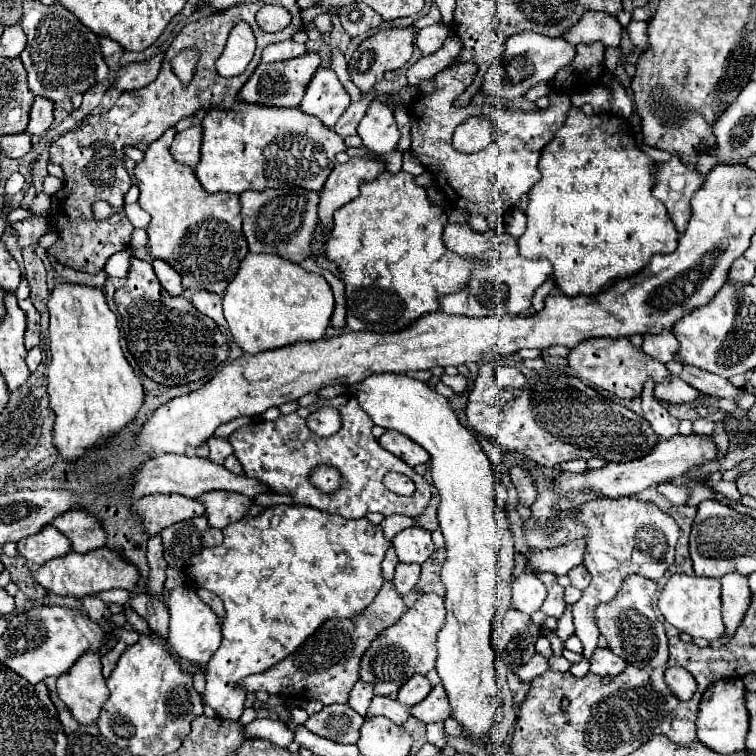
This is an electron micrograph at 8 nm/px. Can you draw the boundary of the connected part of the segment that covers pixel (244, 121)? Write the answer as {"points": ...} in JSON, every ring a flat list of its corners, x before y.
{"points":[[236,102,228,112,210,110,202,120,202,128,202,154,196,166,196,176,206,192,242,194,246,190,266,188,306,188,318,192,334,168,334,156,346,150,342,136,326,128,314,116,304,114,300,108,264,108,258,104]]}

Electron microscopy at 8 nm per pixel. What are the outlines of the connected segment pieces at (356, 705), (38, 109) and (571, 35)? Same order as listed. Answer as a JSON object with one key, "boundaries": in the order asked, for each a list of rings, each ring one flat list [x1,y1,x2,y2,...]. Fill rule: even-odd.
{"boundaries":[[[358,680,350,692,350,700,348,700,348,706,354,708,360,716,366,716,368,712,368,706,370,706,370,700,374,696,374,690,370,684]],[[42,96,34,98,32,110,30,110,30,124,26,128,26,132,30,134,44,134,54,122,54,102,50,100,42,100]],[[588,10,580,16,578,24,574,28,566,30,566,42,570,44,588,44,588,42,602,42,604,46,620,46,622,26,616,20,616,16]]]}

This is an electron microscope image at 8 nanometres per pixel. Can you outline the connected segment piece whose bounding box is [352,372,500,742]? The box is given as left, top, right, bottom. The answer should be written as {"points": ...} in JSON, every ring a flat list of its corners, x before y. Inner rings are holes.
{"points":[[372,374,362,382,356,382,354,396,360,404,360,408,372,418,376,426,382,426,386,430,396,430,404,436,408,436,412,442,422,446,430,454,430,472,432,472,432,486,438,490,440,504,438,504,438,524,440,532,446,542,446,562,442,564,442,584,446,586,444,606,446,606,446,620,442,630,436,638,438,648,438,660,436,670,442,678,442,686,448,692,450,706,452,706,452,718,458,720,466,736,470,740,480,742,480,736,490,736,490,730,494,726,494,720,498,716,498,684,494,680,494,652,490,646,490,624,494,616,496,606,496,594,498,594,498,566,496,556,500,550,500,534,494,518,494,476,490,460,483,452,476,438,465,428,456,414,450,408,450,402,434,392,428,384,408,378,406,374]]}

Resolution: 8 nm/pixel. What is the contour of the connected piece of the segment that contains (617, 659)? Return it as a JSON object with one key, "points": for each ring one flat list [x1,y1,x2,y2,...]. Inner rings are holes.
{"points":[[600,646,594,650,590,662,590,672,598,676,618,676,626,668,626,660,622,660,622,656,616,656,614,652,610,652,610,648]]}

